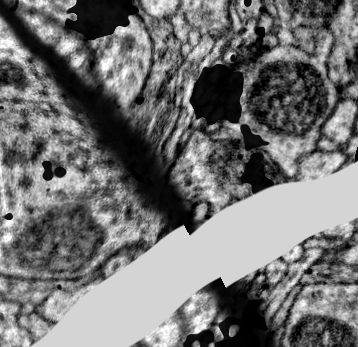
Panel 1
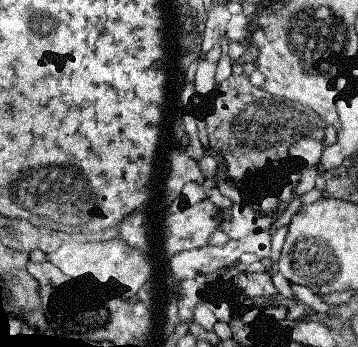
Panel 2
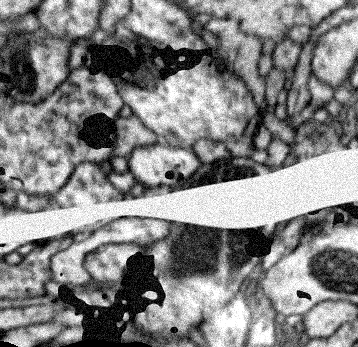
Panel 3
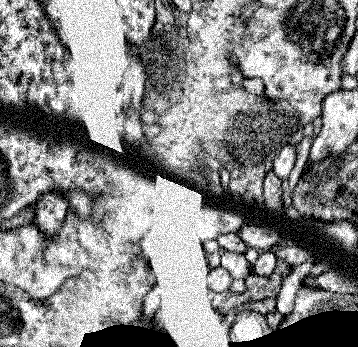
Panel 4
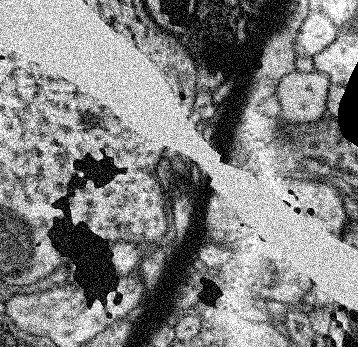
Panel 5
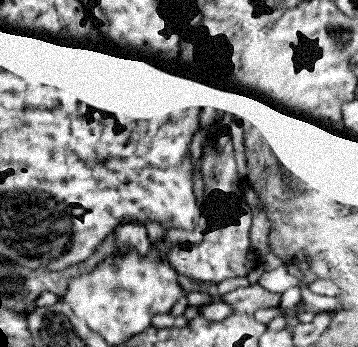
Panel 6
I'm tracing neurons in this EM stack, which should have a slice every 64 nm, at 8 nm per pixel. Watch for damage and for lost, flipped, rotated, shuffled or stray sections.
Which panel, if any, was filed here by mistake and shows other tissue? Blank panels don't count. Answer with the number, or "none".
3

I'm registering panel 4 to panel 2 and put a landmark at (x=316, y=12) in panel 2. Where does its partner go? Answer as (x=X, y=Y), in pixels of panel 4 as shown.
(x=319, y=3)

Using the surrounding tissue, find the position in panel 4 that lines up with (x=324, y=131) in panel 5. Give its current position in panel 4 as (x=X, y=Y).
(x=343, y=164)

